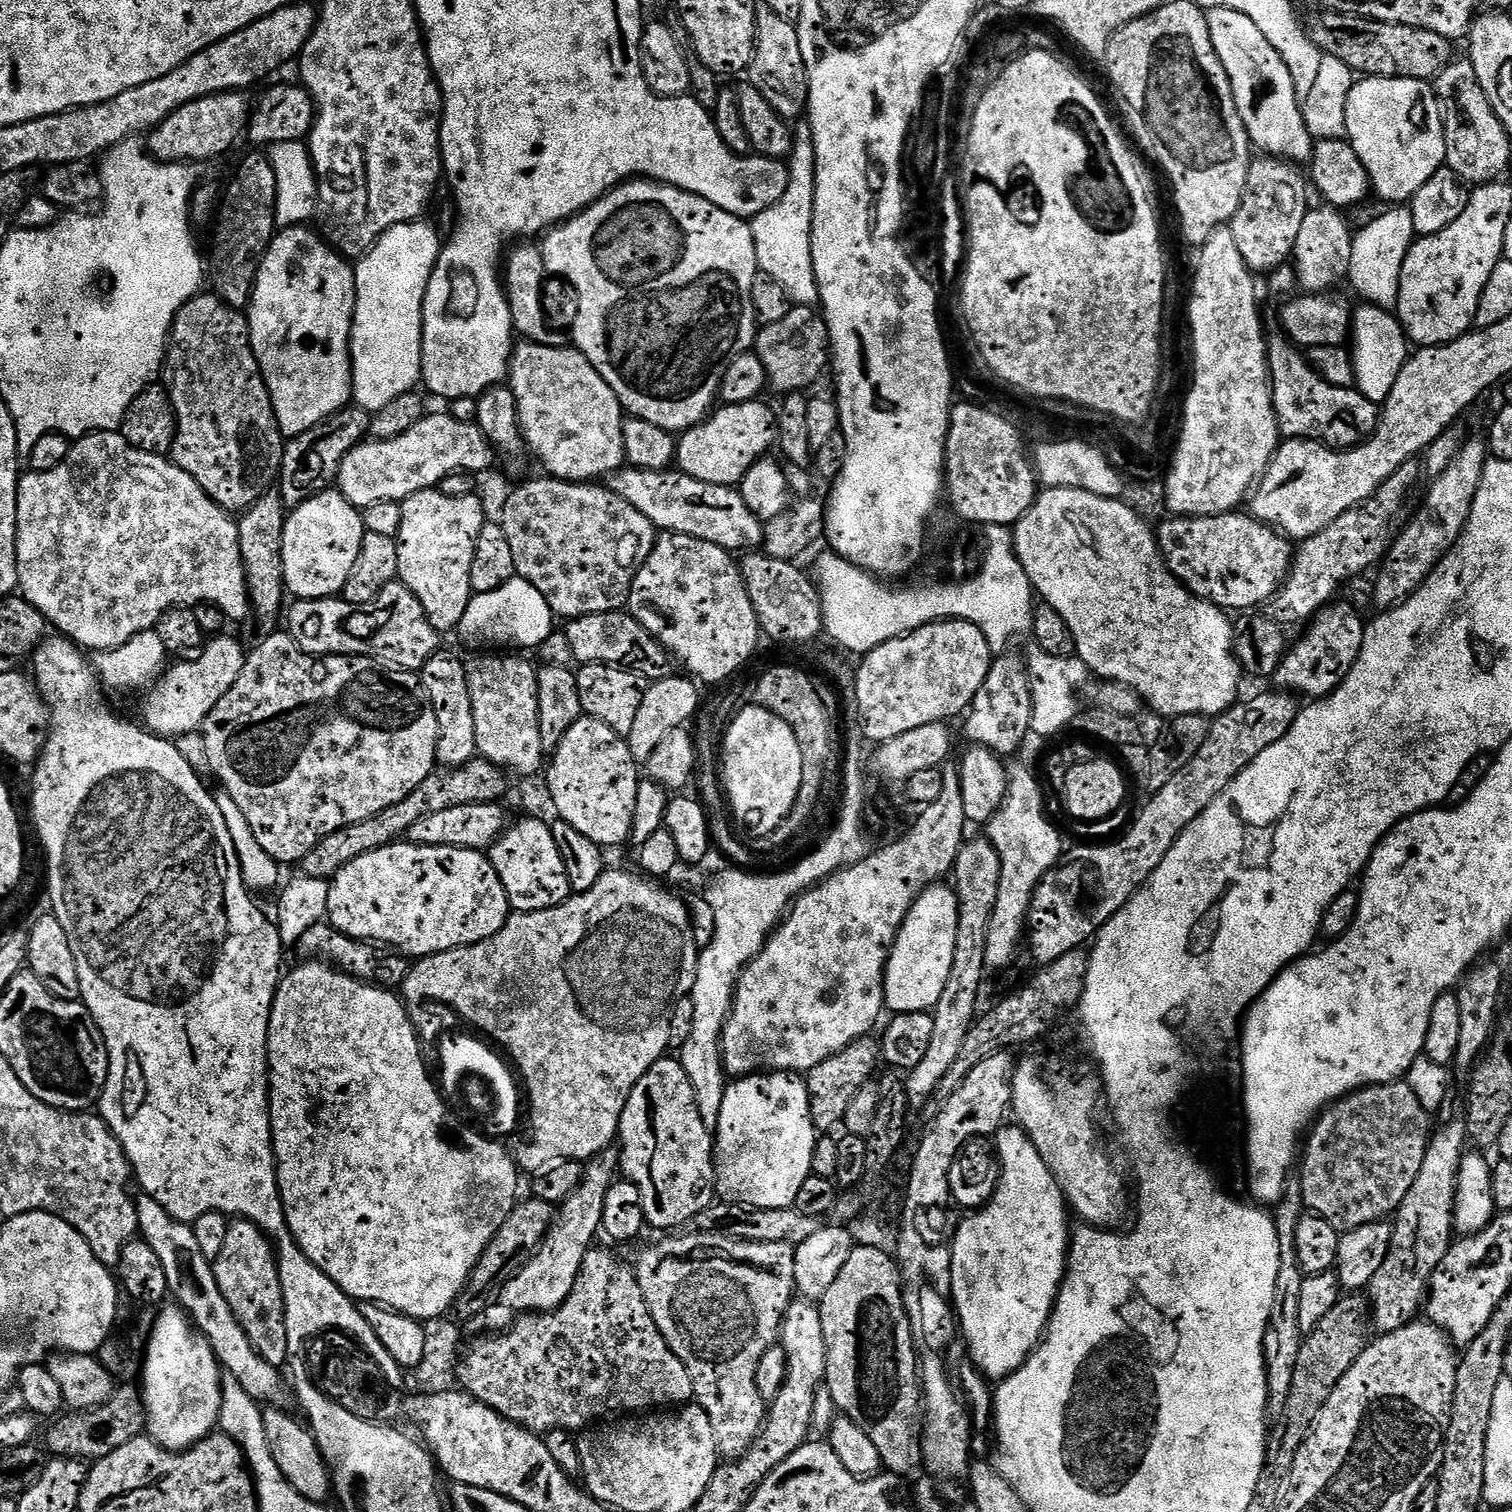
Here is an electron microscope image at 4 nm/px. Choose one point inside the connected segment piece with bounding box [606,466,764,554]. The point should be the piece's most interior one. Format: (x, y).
(672, 501)

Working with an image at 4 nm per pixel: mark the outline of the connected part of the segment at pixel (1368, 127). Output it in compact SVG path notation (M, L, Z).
M1364 76L1357 80L1351 85L1345 104L1346 139L1367 170L1370 188L1375 195L1377 192L1384 200L1411 201L1416 191L1436 171L1445 167L1444 155L1447 152L1444 141L1444 117L1438 92L1432 89L1433 85L1429 81L1414 78Z

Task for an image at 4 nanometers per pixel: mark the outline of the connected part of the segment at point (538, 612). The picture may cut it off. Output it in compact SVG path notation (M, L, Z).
M515 575L510 582L498 586L498 590L477 592L473 595L471 602L466 606L466 614L462 614L458 635L466 647L480 648L476 650L524 650L520 648L536 648L551 638L552 620L554 621L554 613L546 598L538 594L533 584Z

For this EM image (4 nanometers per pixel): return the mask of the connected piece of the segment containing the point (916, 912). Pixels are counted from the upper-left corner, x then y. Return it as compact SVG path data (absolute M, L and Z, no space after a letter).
M921 898L912 903L884 966L884 1006L889 1013L927 1012L935 1008L946 988L954 961L958 912L958 902L954 898Z

